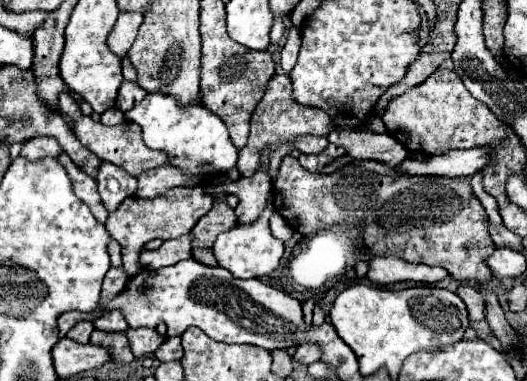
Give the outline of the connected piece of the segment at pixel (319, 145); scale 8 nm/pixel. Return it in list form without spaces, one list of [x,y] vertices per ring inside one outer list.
[[[303,135],[303,139],[295,139],[293,141],[293,145],[301,153],[313,153],[313,155],[321,153],[327,147],[327,143],[329,143],[327,139],[323,139],[323,137],[311,137],[311,135]]]

